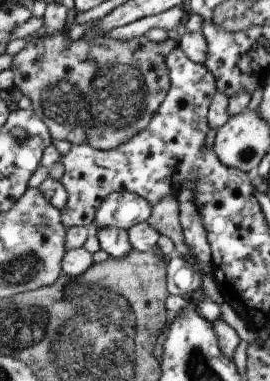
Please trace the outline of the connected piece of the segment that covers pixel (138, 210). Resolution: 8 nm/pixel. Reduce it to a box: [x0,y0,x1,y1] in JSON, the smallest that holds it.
[92,191,153,230]

